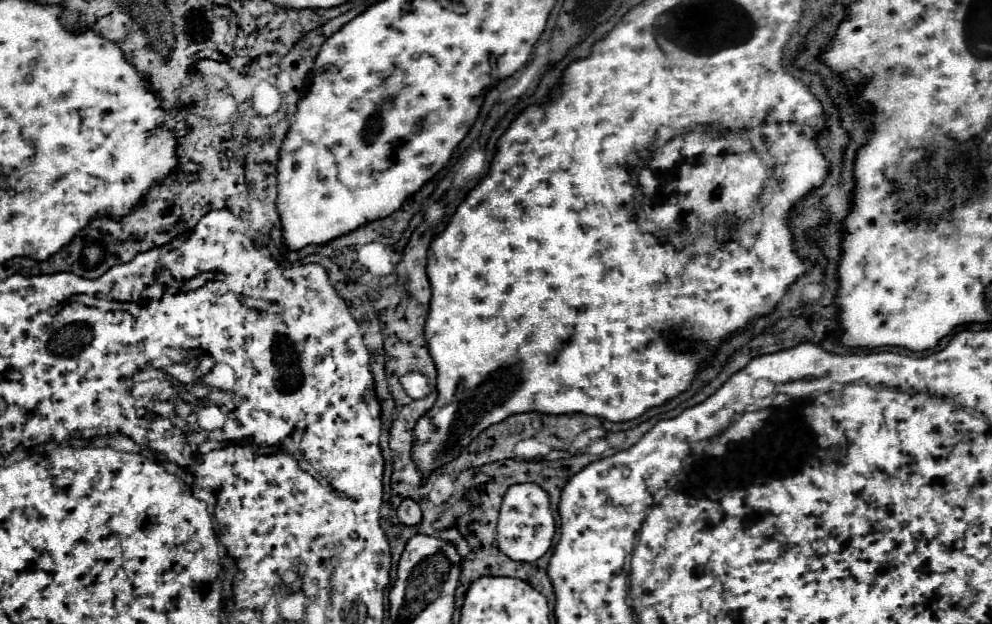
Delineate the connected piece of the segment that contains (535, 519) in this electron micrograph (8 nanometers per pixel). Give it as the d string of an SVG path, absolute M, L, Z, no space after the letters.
M530 482L510 486L510 490L504 494L498 528L496 528L498 548L512 560L536 562L552 546L554 532L556 532L556 526L554 526L554 516L550 508L550 496L546 494L546 490Z

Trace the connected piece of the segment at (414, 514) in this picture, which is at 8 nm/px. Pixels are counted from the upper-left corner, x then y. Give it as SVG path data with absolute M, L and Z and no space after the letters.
M404 498L402 504L398 506L398 518L404 524L418 522L418 502L412 500L412 498Z

